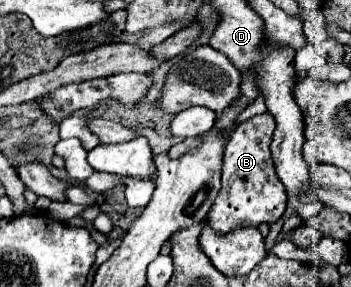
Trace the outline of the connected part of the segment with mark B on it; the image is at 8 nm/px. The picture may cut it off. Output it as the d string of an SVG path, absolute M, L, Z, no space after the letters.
M270 113L256 115L232 131L224 151L222 189L206 215L208 225L218 233L230 233L242 227L258 227L260 223L274 223L286 209L286 191L276 177L274 161L270 157L270 141L276 123Z

